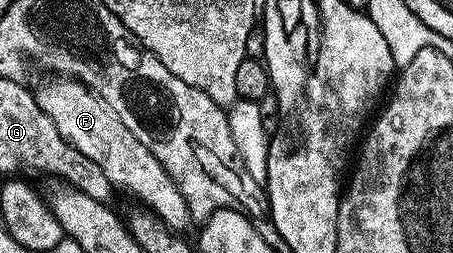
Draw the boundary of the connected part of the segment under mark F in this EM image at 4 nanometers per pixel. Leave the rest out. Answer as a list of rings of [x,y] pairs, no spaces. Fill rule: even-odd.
[[[49,77],[46,83],[35,87],[35,94],[39,109],[43,109],[43,113],[47,113],[51,121],[55,121],[55,129],[59,129],[61,136],[75,149],[79,149],[83,157],[91,157],[91,161],[95,161],[95,165],[103,169],[107,181],[118,192],[126,191],[127,194],[134,195],[139,202],[146,203],[144,206],[162,219],[170,230],[184,232],[183,229],[190,225],[191,218],[187,201],[183,199],[175,181],[156,159],[156,155],[151,153],[151,149],[123,125],[99,96],[78,79],[68,77]]]

